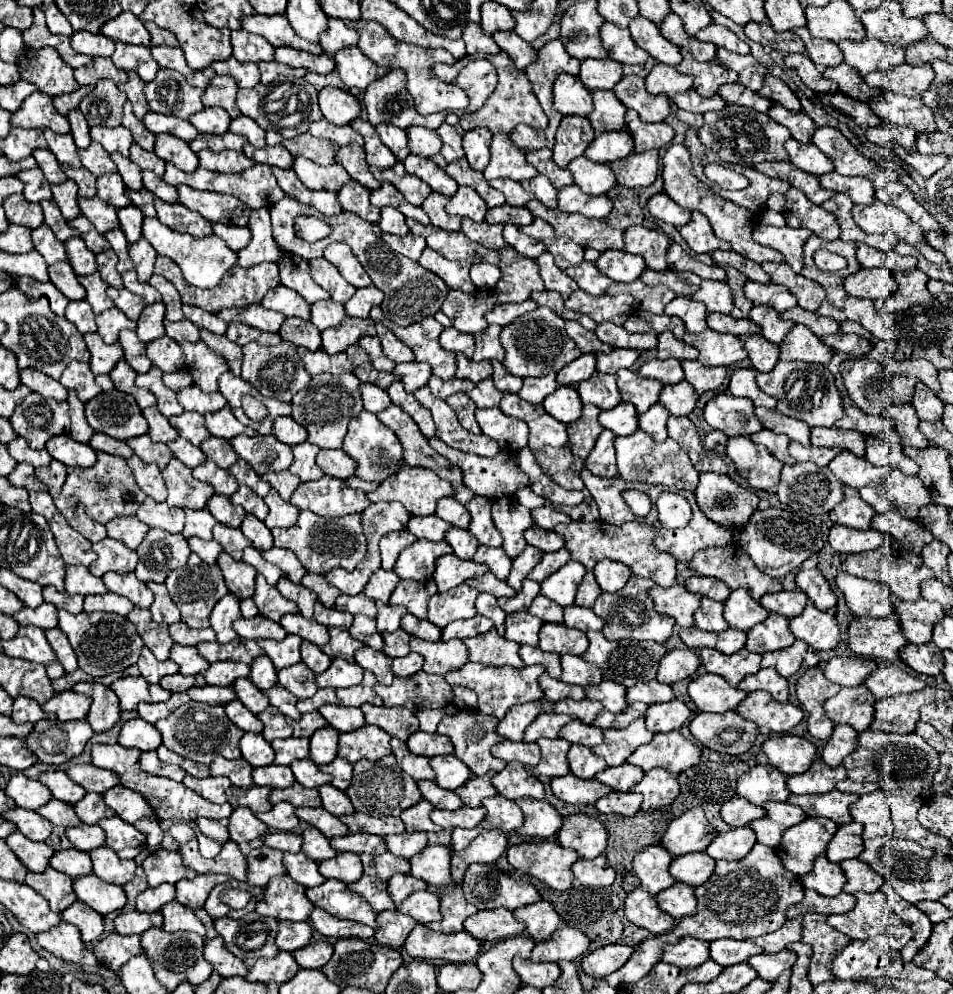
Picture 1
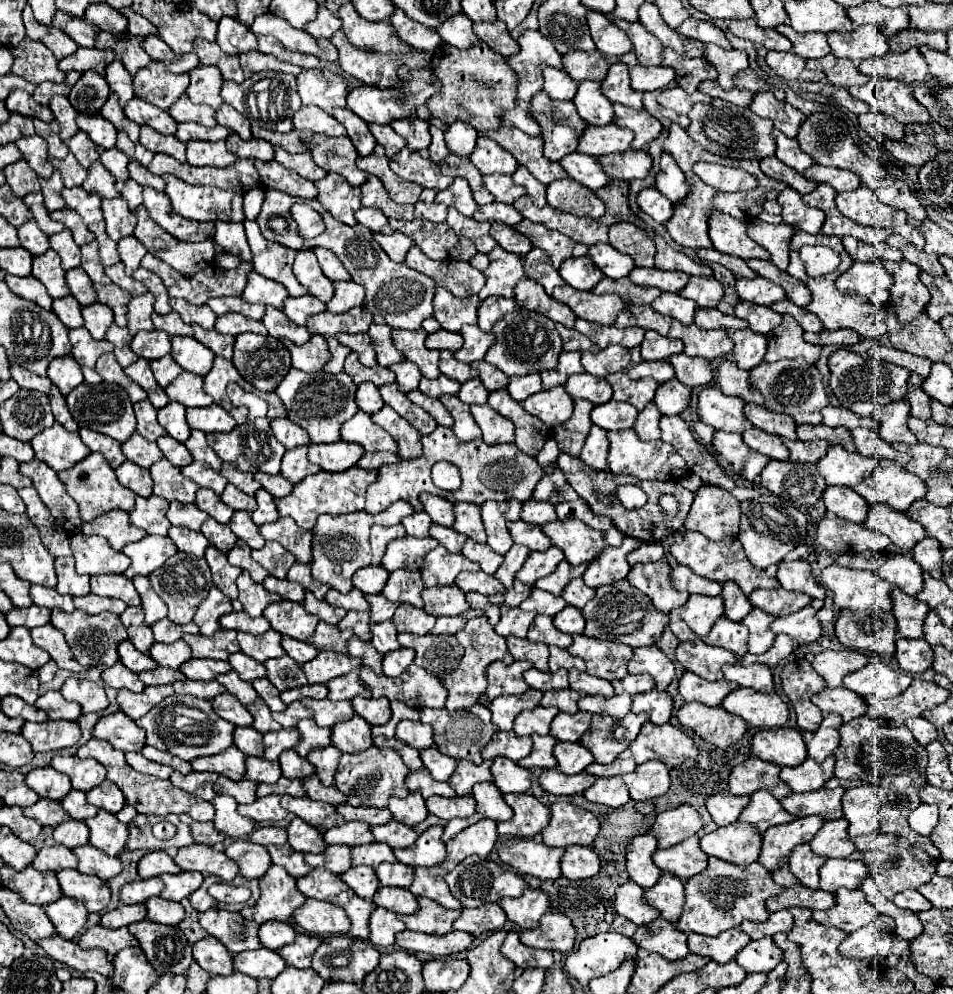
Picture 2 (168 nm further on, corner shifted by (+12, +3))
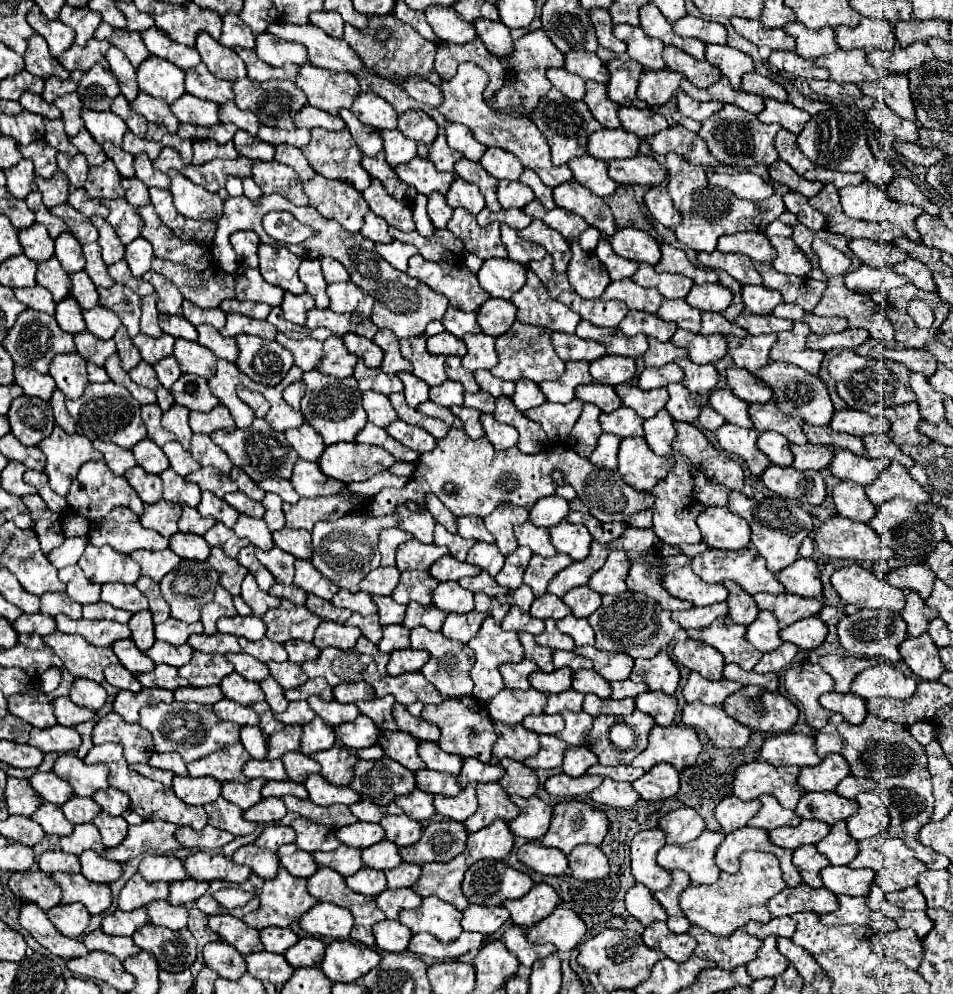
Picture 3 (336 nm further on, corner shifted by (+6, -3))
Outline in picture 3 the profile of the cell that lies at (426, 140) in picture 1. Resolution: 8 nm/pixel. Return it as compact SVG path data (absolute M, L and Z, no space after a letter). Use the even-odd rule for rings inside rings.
M409 109L399 115L399 131L409 139L429 145L437 137L437 129L437 123L421 109Z

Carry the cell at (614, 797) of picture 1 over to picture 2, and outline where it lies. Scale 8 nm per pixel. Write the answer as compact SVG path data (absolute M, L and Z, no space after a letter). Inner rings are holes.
M621 777L597 779L595 785L589 787L583 795L591 803L601 803L607 807L621 807L629 801L629 791L627 791L627 785L623 783Z

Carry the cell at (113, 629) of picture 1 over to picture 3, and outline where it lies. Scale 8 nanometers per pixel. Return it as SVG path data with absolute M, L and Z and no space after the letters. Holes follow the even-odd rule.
M57 615L57 629L59 631L73 631L81 637L85 637L89 643L99 645L99 647L107 647L113 645L113 641L117 639L127 639L131 635L127 625L121 625L117 621L89 621L89 619L69 619L65 615Z

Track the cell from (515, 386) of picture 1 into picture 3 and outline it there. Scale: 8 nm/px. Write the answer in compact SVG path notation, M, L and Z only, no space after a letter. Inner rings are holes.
M475 371L475 379L477 379L479 387L481 387L483 391L491 393L493 397L499 397L499 395L511 397L511 395L513 395L513 389L515 389L515 383L513 383L513 381L497 379L497 377L493 377L489 371Z

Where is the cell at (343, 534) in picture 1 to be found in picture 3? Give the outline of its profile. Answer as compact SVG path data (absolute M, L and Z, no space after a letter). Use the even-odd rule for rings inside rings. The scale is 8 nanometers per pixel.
M283 527L283 529L273 533L273 541L279 549L295 555L297 559L311 559L313 545L311 545L311 533L309 531Z

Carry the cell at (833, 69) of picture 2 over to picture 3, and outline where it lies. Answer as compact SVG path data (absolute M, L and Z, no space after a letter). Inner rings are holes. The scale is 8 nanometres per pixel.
M837 49L825 57L817 57L817 67L825 67L831 73L831 79L837 83L861 83L877 81L881 73L867 63L867 53L861 49Z

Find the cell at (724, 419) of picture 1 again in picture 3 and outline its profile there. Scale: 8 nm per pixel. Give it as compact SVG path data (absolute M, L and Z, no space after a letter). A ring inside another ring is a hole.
M715 389L709 395L709 405L725 417L727 423L739 425L739 427L751 427L751 419L747 413L747 403L741 401L737 395L731 393L731 389Z

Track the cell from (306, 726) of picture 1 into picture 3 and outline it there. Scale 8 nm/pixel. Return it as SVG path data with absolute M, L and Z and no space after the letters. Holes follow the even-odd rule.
M293 701L293 703L289 703L289 707L283 713L277 713L275 717L285 725L293 725L293 723L305 725L315 717L315 713L307 701Z

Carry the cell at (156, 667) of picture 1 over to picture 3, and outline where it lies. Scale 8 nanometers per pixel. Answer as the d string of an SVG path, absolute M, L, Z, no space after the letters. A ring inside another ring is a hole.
M121 639L113 643L113 651L119 657L121 665L125 665L131 673L141 673L141 671L151 671L155 667L155 663L137 649L137 645L133 645L131 639Z

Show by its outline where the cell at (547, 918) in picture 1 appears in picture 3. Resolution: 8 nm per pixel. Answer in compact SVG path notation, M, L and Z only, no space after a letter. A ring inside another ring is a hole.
M537 883L531 891L521 899L503 901L503 907L511 913L515 925L529 929L541 919L545 919L559 905L557 891L547 883Z

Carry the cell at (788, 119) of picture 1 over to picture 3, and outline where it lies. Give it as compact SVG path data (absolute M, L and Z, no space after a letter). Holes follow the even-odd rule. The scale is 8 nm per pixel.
M765 99L765 109L757 115L763 123L779 123L781 127L789 129L791 133L799 135L803 125L811 119L811 115L803 109L797 109L791 103L781 103L777 99Z

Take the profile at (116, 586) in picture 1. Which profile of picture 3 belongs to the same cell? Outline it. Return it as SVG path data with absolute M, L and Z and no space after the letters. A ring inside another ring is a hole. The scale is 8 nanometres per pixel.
M105 583L101 589L101 601L131 613L147 609L147 597L135 585L127 583Z

